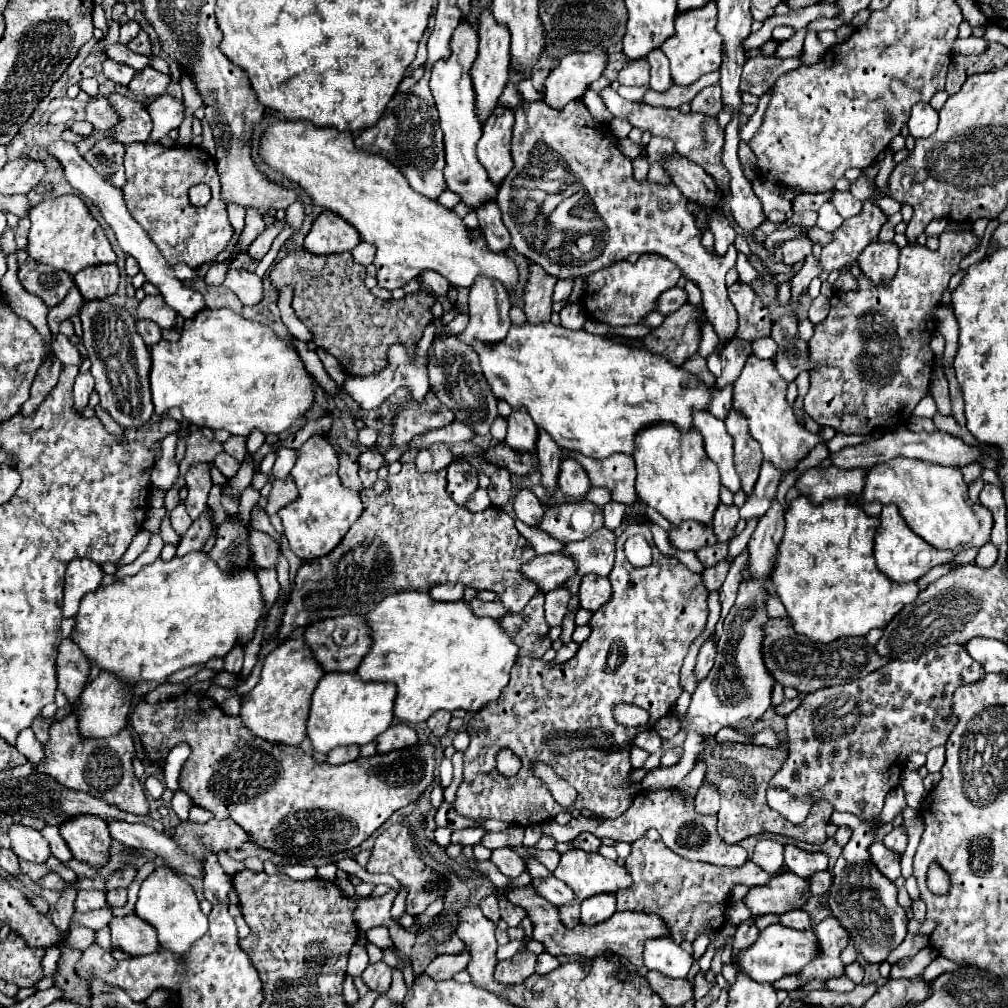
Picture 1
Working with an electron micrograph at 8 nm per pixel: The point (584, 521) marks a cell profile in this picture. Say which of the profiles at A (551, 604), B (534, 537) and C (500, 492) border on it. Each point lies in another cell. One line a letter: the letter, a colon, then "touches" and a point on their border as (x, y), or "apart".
A: apart
B: touches (551, 535)
C: apart

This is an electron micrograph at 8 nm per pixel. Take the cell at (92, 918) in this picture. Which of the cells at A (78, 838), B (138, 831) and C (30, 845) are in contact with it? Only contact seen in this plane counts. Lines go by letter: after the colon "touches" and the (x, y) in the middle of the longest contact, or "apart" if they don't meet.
A: apart
B: apart
C: apart

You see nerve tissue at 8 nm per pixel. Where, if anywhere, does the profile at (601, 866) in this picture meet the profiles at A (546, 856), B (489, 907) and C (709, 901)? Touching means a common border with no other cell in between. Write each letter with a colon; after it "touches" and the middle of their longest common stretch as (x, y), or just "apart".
A: touches (558, 863)
B: apart
C: touches (629, 877)

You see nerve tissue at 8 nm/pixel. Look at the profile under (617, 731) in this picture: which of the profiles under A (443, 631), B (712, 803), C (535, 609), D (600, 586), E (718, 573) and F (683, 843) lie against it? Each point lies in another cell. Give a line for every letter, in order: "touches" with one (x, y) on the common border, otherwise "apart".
A: touches (502, 689)
B: apart
C: touches (530, 657)
D: touches (609, 596)
E: touches (703, 584)
F: touches (624, 811)

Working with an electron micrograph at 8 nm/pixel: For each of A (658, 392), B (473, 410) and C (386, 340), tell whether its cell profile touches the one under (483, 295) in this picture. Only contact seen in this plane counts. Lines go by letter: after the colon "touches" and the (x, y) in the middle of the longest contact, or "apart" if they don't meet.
A: touches (495, 343)
B: touches (462, 341)
C: apart

